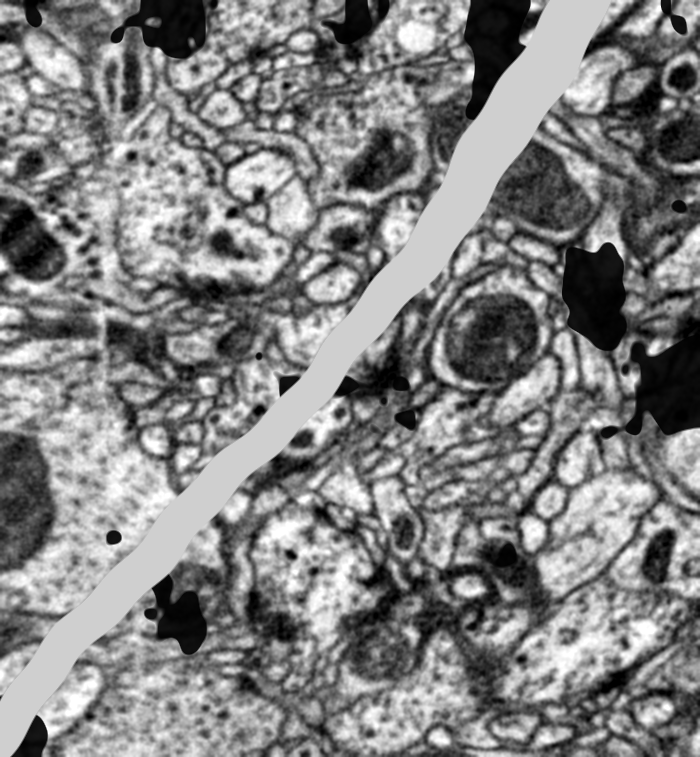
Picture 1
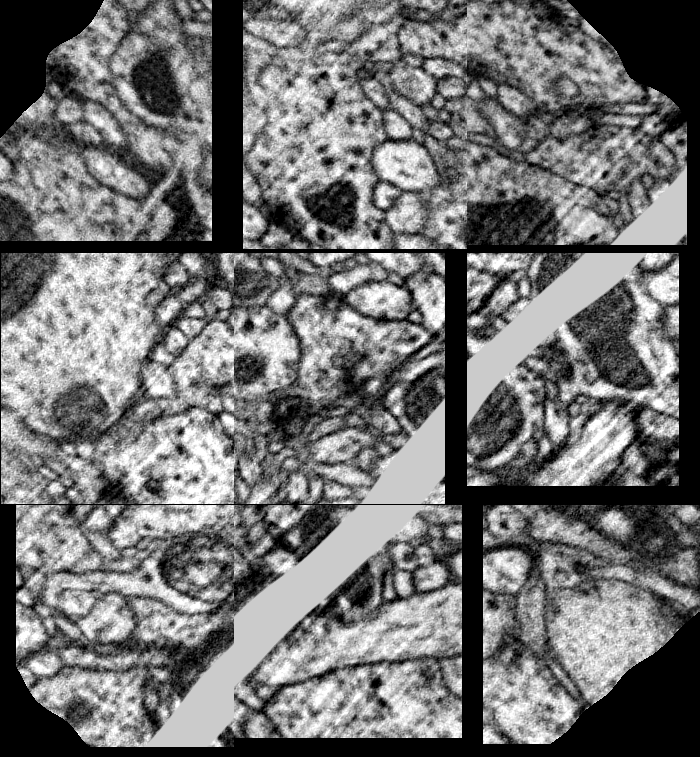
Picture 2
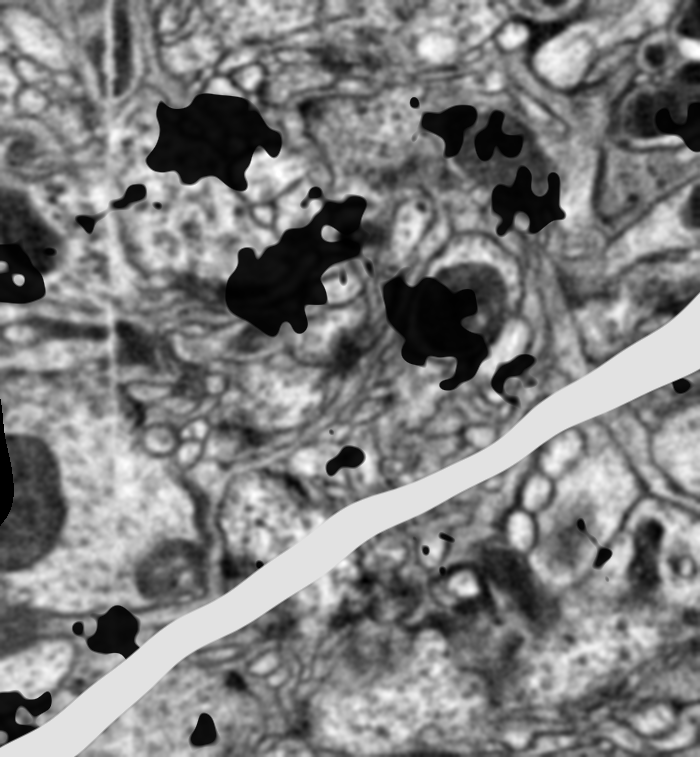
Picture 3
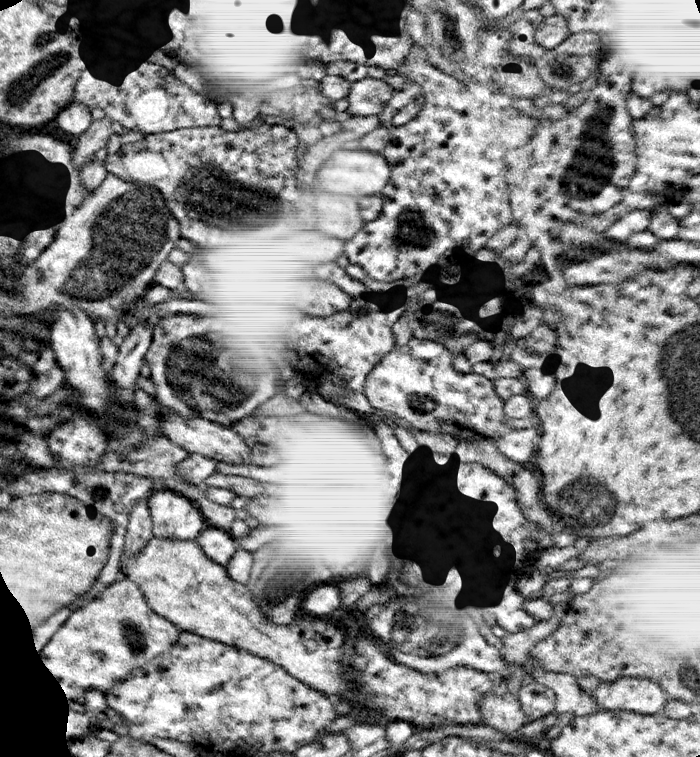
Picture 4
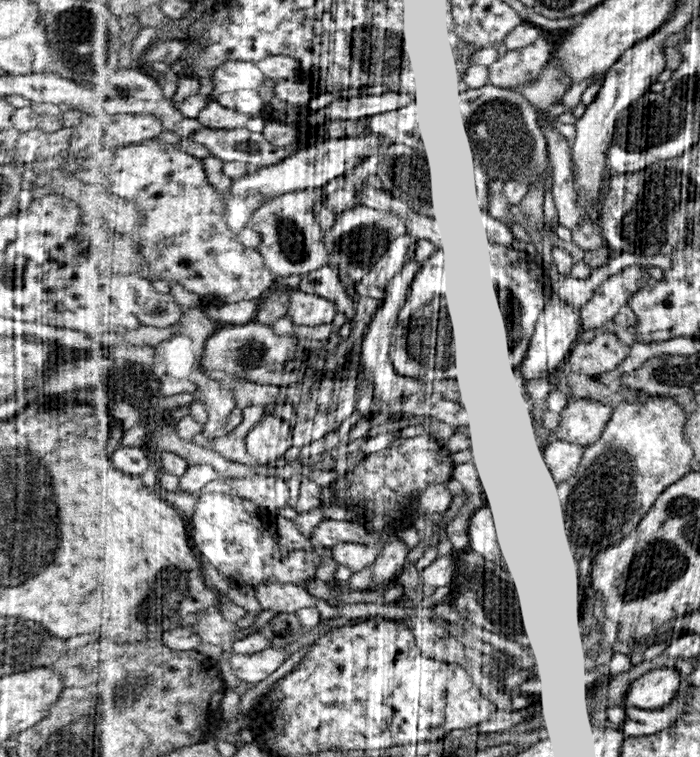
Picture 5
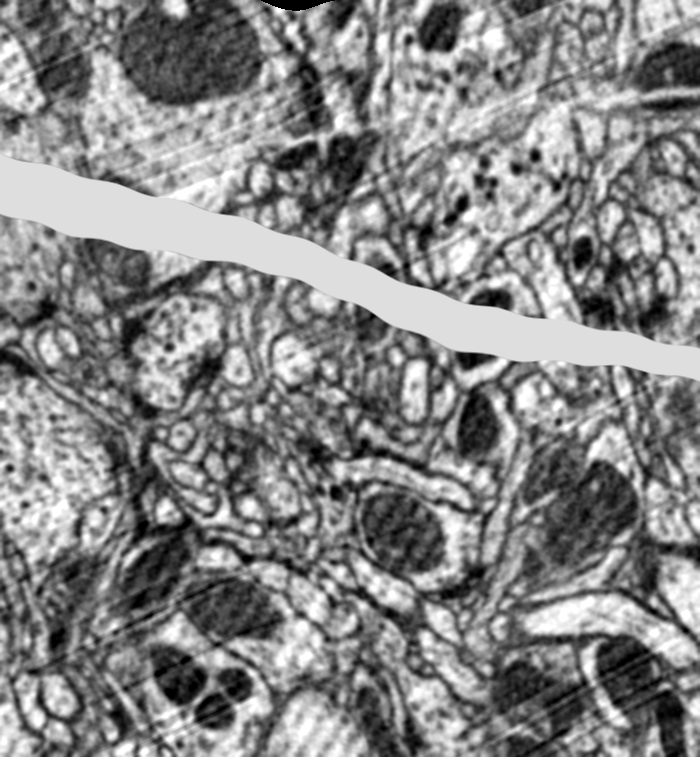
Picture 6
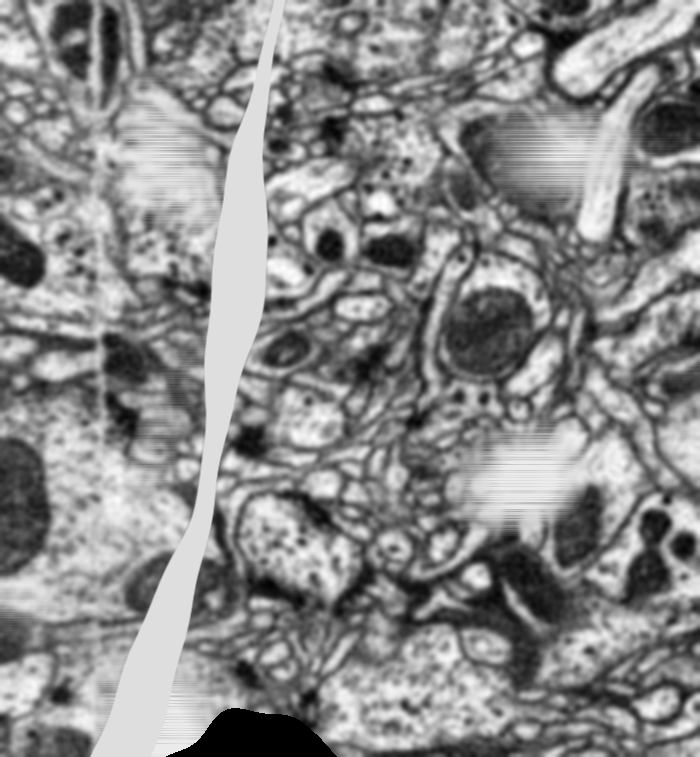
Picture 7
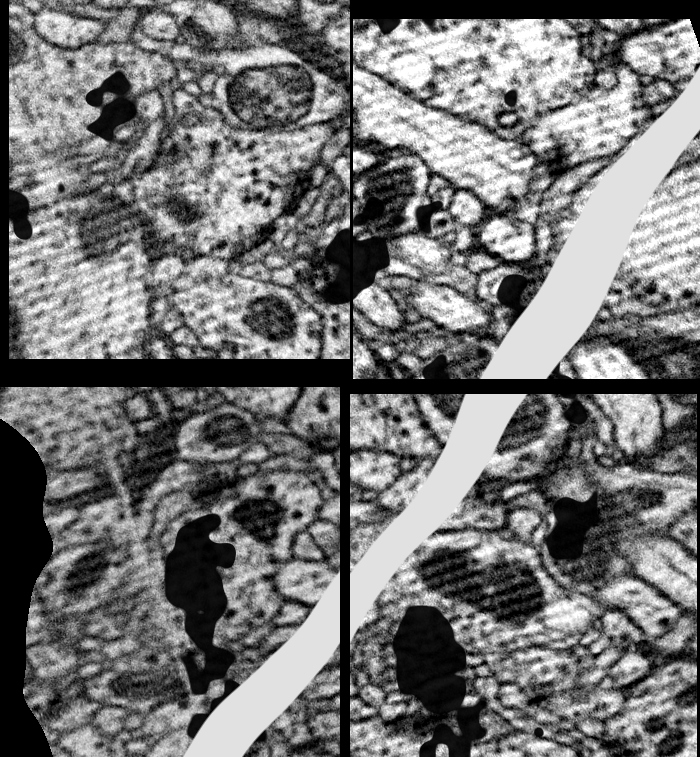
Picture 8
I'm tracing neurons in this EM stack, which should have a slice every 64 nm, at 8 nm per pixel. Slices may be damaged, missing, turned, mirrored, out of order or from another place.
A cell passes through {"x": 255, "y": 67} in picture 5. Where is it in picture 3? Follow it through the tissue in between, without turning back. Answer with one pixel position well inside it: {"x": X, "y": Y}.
{"x": 247, "y": 55}

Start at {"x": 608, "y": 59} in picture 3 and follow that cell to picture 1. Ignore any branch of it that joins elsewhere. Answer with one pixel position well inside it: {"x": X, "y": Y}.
{"x": 631, "y": 84}

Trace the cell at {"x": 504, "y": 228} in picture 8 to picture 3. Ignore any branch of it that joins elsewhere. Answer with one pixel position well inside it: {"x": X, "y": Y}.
{"x": 565, "y": 448}

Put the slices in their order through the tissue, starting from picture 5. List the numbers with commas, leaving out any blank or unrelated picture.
5, 6, 7, 3, 1, 4, 2, 8

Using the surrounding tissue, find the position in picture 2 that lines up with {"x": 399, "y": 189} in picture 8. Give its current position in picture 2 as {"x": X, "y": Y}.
{"x": 360, "y": 578}

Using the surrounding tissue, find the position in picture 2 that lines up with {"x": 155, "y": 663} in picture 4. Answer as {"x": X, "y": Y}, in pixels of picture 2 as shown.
{"x": 445, "y": 697}

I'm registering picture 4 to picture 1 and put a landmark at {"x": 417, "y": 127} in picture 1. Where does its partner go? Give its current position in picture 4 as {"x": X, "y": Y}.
{"x": 183, "y": 190}

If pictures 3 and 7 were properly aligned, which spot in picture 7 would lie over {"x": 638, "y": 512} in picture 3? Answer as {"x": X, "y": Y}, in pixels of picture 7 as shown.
{"x": 645, "y": 506}

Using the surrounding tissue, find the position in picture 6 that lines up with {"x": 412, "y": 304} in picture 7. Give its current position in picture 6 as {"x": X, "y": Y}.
{"x": 423, "y": 455}

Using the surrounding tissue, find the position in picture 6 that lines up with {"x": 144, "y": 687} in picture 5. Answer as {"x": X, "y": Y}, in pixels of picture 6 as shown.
{"x": 20, "y": 245}

